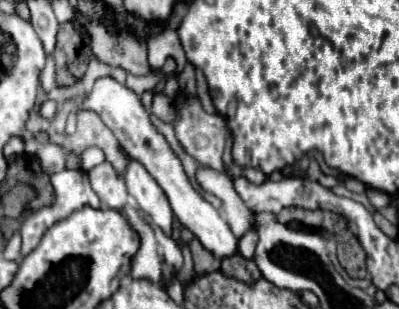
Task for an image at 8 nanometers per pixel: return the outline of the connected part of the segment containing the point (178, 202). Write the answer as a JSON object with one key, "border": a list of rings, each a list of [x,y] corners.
{"border":[[[100,77],[96,79],[92,91],[88,93],[88,97],[84,99],[84,103],[76,109],[76,111],[82,111],[82,109],[92,109],[96,111],[104,125],[116,135],[120,147],[136,161],[140,161],[144,165],[144,169],[156,179],[156,183],[164,189],[170,205],[172,205],[172,211],[176,215],[176,219],[188,229],[194,233],[194,237],[204,245],[204,249],[208,249],[216,259],[226,259],[226,257],[232,257],[238,253],[238,239],[232,235],[228,223],[222,219],[222,215],[208,203],[204,201],[196,189],[190,185],[184,169],[182,169],[182,163],[180,159],[176,159],[176,155],[172,155],[172,149],[168,147],[166,139],[156,131],[156,127],[150,123],[148,119],[148,111],[142,107],[140,103],[140,97],[130,91],[126,85],[118,83],[116,79],[112,77]]]}

